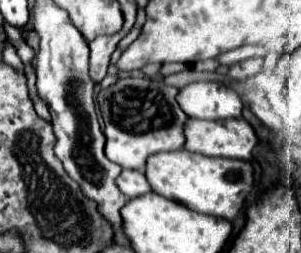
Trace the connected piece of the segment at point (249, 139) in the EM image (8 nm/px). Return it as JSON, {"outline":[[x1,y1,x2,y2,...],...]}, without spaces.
{"outline":[[229,118,223,122,187,120,185,138,185,150,189,152,237,160,249,160,257,146,257,136,243,118]]}

